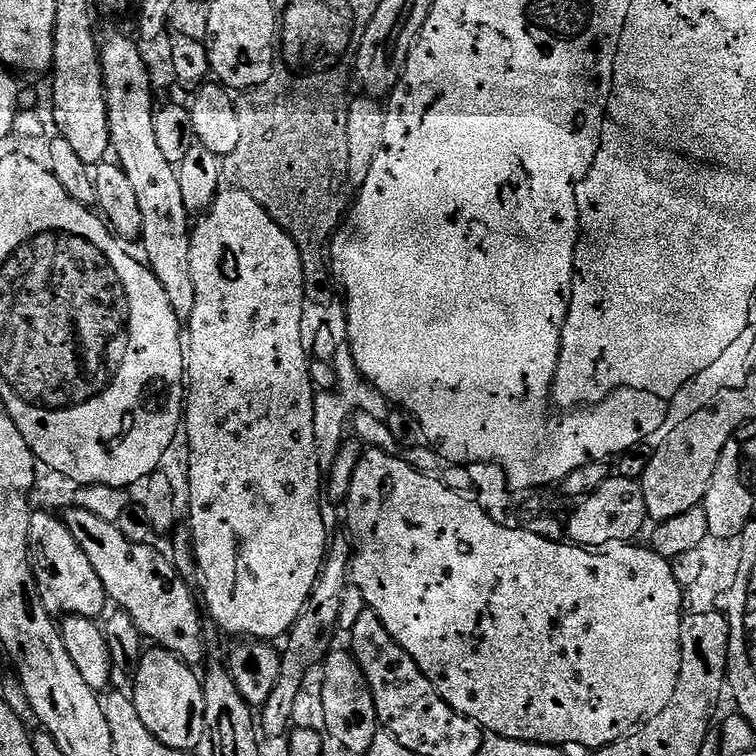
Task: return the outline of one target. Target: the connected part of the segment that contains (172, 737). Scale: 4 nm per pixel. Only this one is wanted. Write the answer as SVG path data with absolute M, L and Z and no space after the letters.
M152 646L140 657L134 675L130 695L138 710L138 718L158 742L185 754L205 743L206 725L204 722L204 686L197 669L173 652L159 646Z

